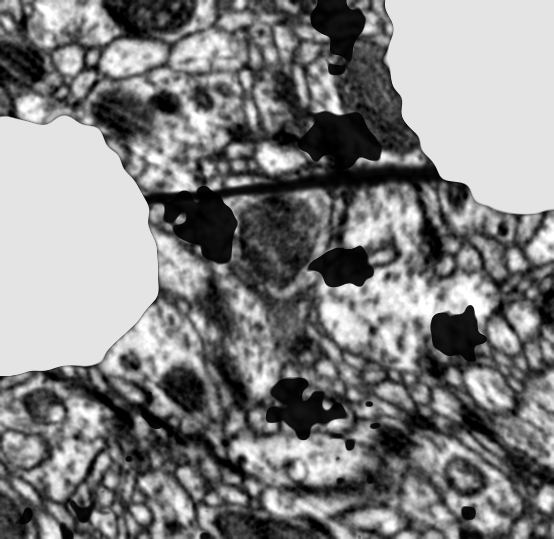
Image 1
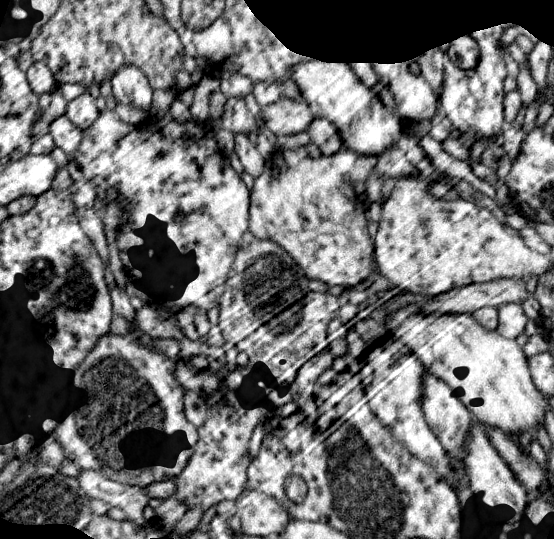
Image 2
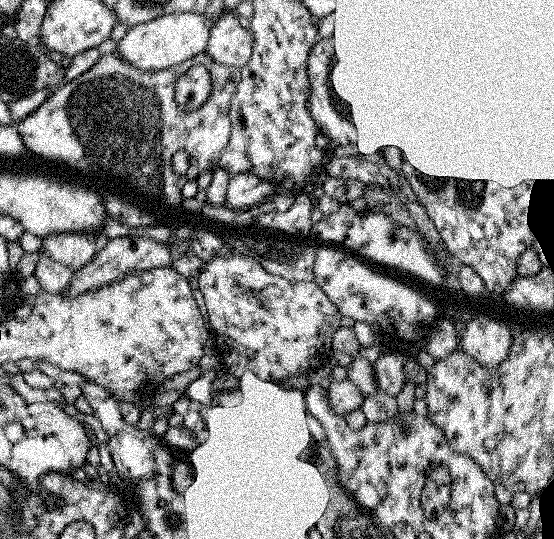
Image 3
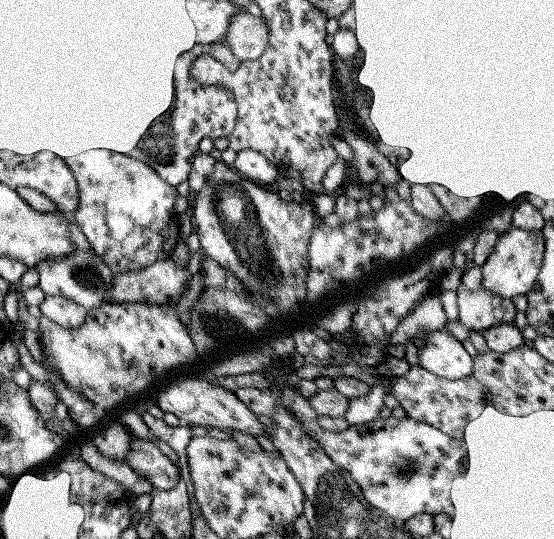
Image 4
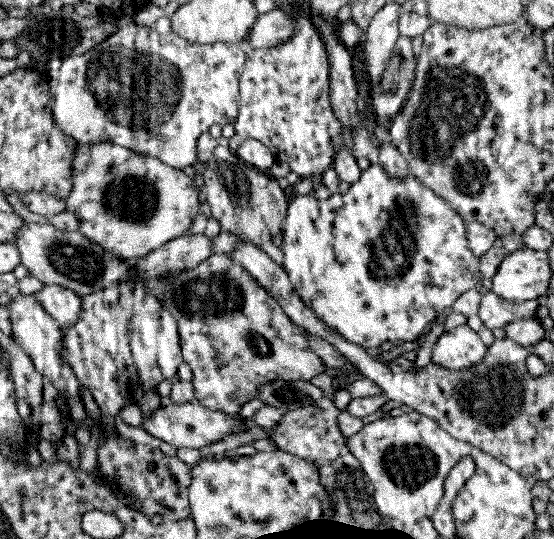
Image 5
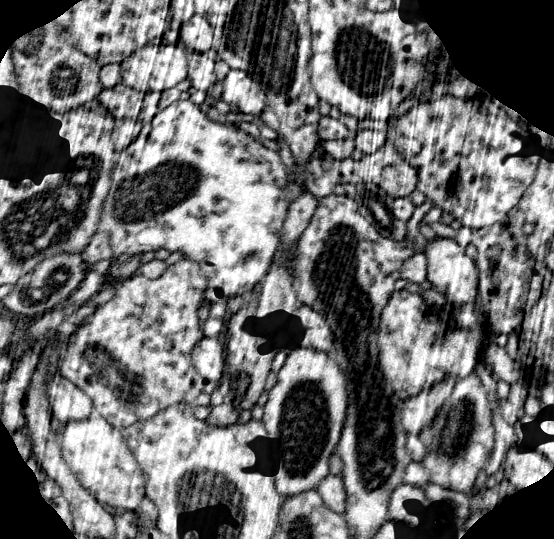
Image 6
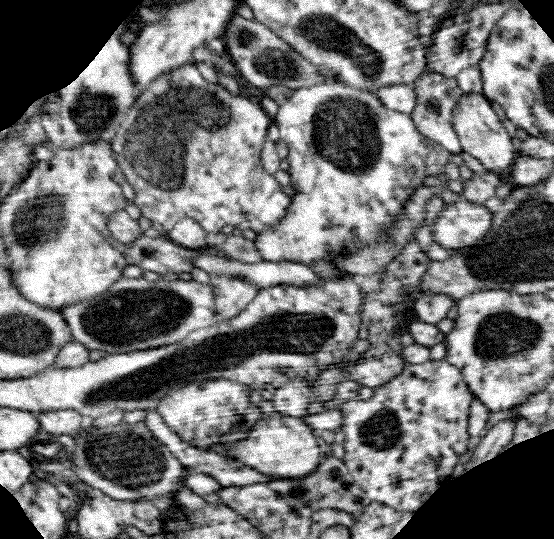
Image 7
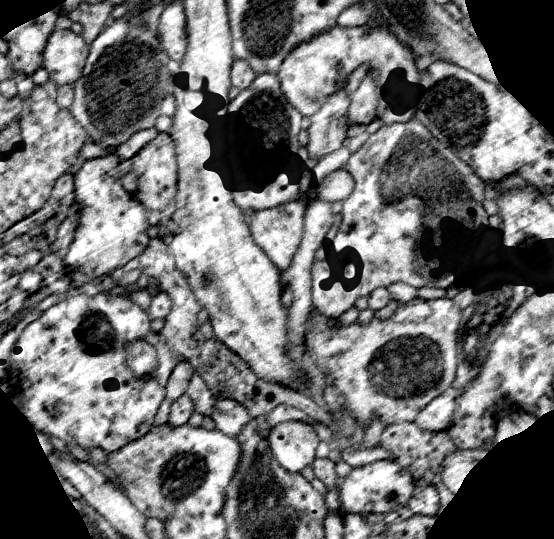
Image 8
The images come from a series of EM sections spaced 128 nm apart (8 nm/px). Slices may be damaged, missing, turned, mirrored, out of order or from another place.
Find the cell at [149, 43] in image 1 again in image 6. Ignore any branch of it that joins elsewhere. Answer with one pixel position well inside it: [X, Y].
[96, 451]

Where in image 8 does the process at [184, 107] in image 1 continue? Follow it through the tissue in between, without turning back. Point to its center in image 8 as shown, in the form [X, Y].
[315, 69]

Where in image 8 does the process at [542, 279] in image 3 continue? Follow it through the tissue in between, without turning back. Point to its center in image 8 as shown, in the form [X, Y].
[382, 486]

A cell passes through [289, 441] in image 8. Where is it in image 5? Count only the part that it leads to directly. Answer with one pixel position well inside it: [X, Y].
[457, 349]

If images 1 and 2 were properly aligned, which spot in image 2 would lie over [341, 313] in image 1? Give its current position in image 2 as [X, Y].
[223, 184]

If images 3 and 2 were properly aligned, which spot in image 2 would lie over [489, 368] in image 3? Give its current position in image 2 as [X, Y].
[138, 81]

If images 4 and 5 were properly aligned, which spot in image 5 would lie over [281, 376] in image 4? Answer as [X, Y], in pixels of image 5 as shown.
[311, 397]

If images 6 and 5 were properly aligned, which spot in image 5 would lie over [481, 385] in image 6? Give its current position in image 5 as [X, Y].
[61, 370]

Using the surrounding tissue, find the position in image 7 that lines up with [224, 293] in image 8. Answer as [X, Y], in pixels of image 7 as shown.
[310, 328]

